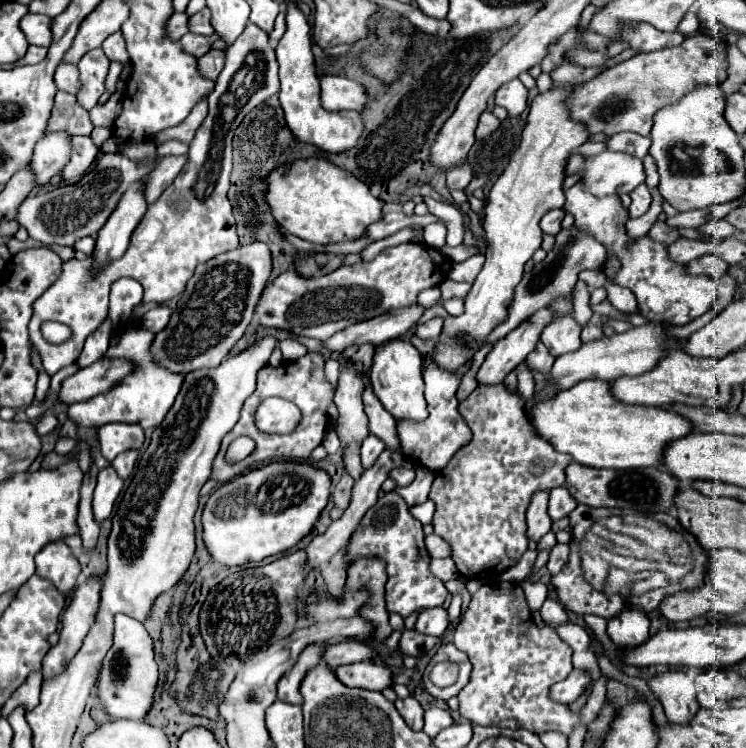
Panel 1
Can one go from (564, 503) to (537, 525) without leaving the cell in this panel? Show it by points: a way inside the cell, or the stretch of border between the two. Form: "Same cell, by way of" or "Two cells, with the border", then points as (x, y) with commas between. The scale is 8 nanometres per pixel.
Two cells, with the border (549, 491), (547, 511), (548, 516), (550, 516), (550, 518), (552, 519), (552, 522)

